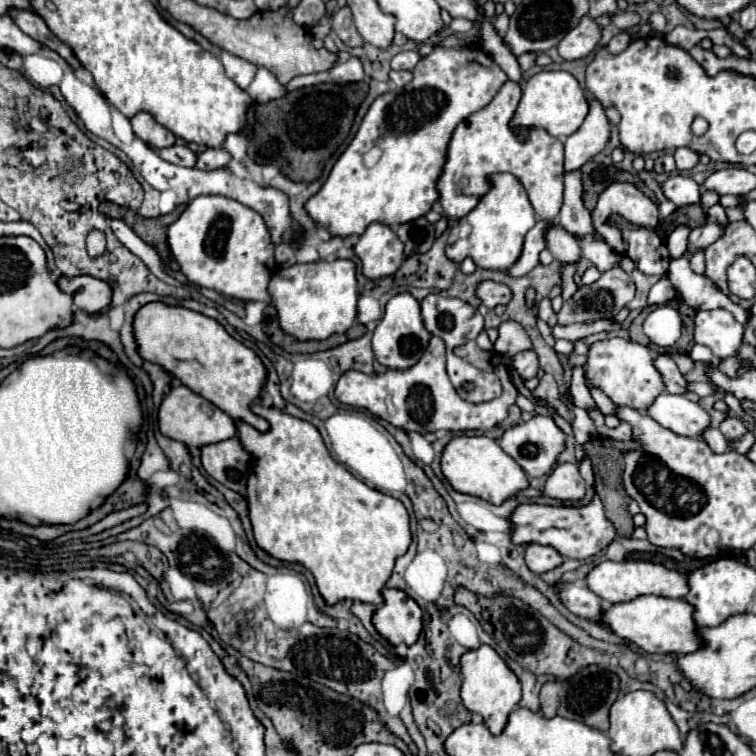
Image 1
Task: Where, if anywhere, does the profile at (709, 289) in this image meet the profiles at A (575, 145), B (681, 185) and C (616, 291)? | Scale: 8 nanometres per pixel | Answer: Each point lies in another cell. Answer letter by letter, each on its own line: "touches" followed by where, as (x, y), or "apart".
A: apart
B: apart
C: apart

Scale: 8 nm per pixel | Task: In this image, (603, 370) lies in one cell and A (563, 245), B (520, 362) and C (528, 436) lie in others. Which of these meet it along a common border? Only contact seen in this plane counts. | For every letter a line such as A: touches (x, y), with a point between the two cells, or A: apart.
A: apart
B: apart
C: apart

